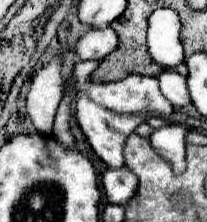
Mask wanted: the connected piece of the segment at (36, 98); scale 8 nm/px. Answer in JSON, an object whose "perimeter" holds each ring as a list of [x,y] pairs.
{"perimeter":[[[57,57],[33,75],[31,89],[27,93],[27,113],[39,133],[51,135],[53,117],[57,113],[61,99],[63,99],[61,57]]]}

